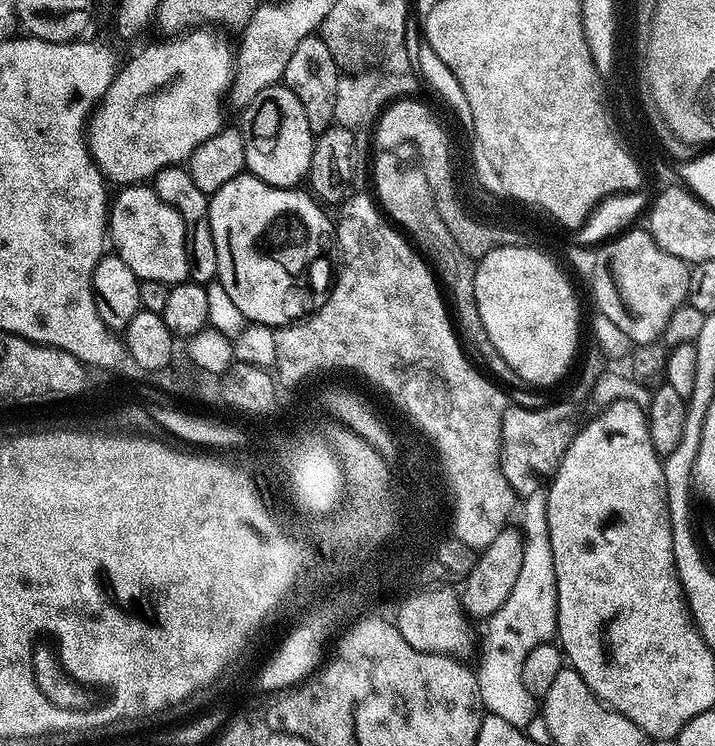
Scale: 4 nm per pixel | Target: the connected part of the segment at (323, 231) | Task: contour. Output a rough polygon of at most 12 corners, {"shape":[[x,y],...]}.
{"shape":[[299,187],[211,193],[216,274],[245,321],[311,316],[334,224]]}

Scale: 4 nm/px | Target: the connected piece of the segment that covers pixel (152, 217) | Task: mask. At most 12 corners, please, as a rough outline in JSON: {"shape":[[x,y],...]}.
{"shape":[[124,186],[110,244],[136,279],[188,280],[182,218],[155,187]]}

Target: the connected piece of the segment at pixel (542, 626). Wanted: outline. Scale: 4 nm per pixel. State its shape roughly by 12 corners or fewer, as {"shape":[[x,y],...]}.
{"shape":[[547,487],[523,499],[523,564],[487,621],[483,709],[526,730],[522,662],[555,637]]}

